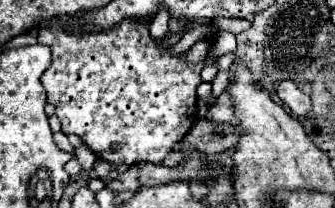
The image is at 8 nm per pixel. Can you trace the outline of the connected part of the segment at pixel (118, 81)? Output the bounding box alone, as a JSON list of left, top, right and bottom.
[37,19,205,165]

